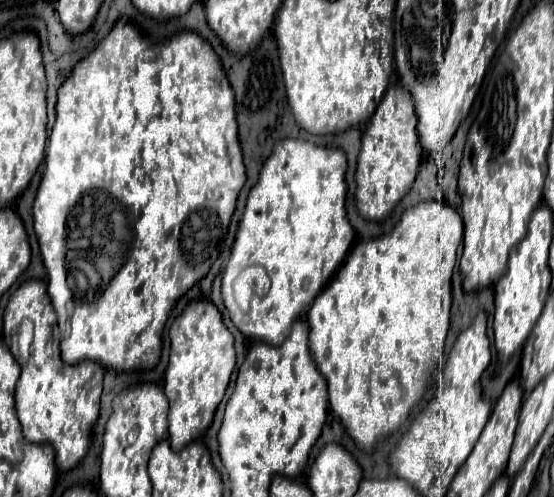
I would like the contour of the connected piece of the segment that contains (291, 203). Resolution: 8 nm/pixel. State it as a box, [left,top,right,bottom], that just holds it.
[223,139,355,345]

